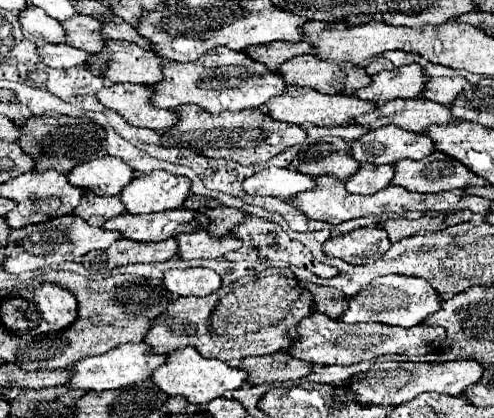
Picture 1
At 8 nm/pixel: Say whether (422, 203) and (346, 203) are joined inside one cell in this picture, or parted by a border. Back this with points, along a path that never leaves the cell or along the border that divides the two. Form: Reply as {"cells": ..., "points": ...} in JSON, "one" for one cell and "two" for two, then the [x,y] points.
{"cells":"one","points":[[384,199]]}

